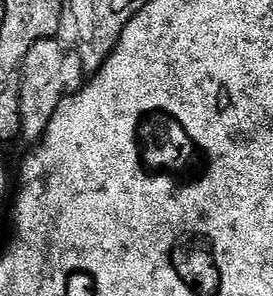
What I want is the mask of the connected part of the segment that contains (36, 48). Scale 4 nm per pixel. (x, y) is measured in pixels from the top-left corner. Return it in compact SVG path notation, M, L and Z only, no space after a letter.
M44 38L41 42L37 42L31 48L31 52L27 52L21 69L21 103L19 104L21 128L19 134L20 137L25 137L29 144L40 142L47 132L47 124L51 124L51 116L55 116L55 108L59 108L59 104L63 104L67 96L81 89L87 78L76 49L62 42L57 38Z

